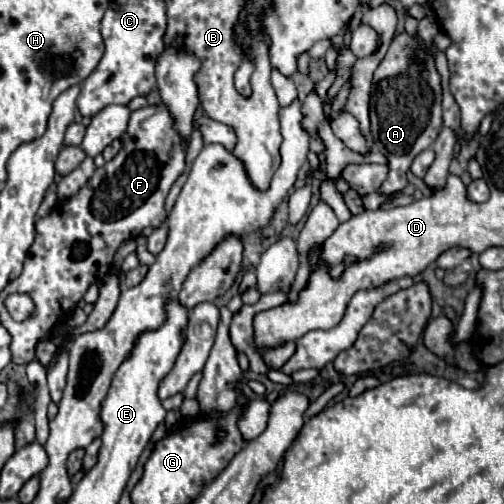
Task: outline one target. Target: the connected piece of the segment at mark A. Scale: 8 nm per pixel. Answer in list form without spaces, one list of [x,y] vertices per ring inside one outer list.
[[[422,18],[418,24],[422,44],[406,32],[400,32],[392,40],[384,60],[380,62],[372,78],[372,146],[376,146],[378,152],[382,152],[388,158],[388,178],[380,188],[380,192],[384,194],[398,192],[406,186],[406,172],[410,168],[410,162],[416,158],[416,154],[432,146],[434,138],[442,128],[442,88],[440,74],[436,72],[432,58],[432,52],[436,52],[436,48],[432,46],[432,38],[436,32],[438,26],[430,18]]]

